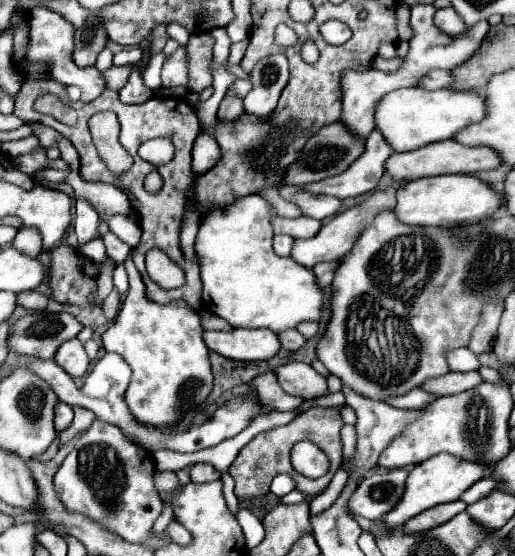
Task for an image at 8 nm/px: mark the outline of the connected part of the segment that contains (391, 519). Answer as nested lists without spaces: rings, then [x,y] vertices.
[[[437,454],[421,464],[417,464],[407,478],[407,488],[405,494],[401,498],[401,502],[383,518],[383,524],[391,530],[397,526],[403,526],[409,518],[421,514],[427,508],[433,508],[437,504],[445,504],[445,502],[453,502],[457,500],[469,486],[473,486],[475,482],[487,478],[493,474],[493,466],[481,464],[481,462],[469,462],[463,458],[455,458],[453,454]]]

